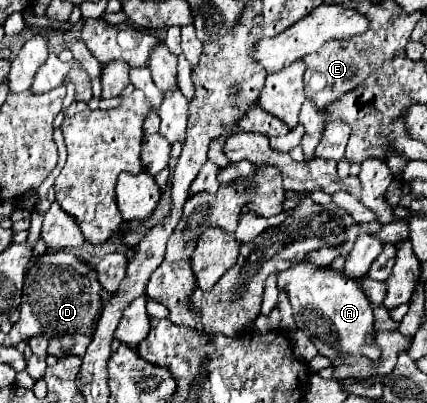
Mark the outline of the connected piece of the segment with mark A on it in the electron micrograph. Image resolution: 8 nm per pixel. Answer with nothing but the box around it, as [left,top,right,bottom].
[277,261,381,361]

